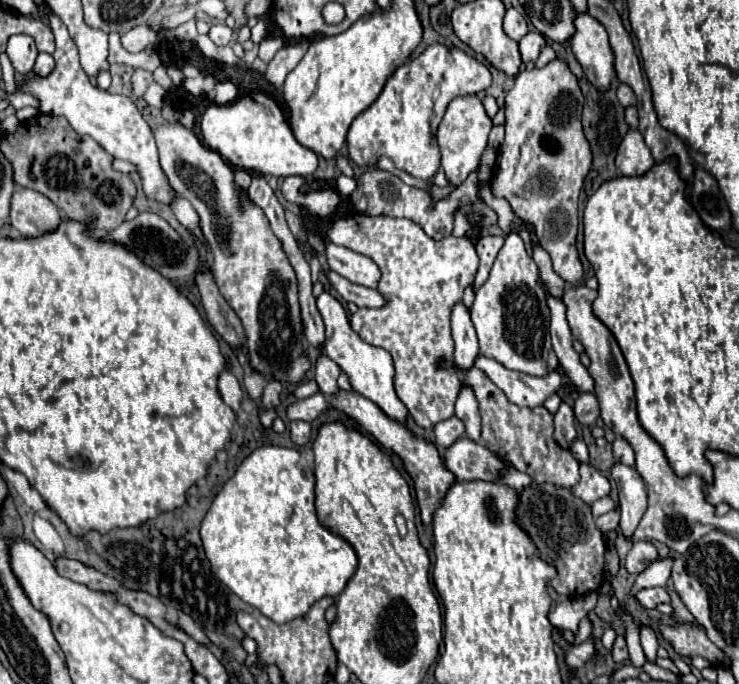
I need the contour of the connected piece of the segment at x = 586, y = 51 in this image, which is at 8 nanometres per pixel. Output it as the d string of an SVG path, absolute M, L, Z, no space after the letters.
M589 14L577 16L575 28L577 32L571 38L573 54L585 72L593 72L593 84L597 86L597 90L607 92L607 88L611 88L611 82L615 80L615 58L607 32Z

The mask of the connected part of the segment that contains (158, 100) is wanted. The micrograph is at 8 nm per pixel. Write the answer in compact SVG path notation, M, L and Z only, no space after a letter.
M153 82L153 84L149 86L149 90L145 92L147 104L149 104L149 106L157 106L157 108L163 106L163 96L165 96L165 90L163 90L157 82Z

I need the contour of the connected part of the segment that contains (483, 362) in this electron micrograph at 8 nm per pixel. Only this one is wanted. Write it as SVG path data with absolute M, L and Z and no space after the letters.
M481 354L477 356L475 366L479 370L483 370L491 378L491 382L495 386L499 386L505 392L505 396L517 406L529 406L529 408L543 406L547 396L559 392L559 388L561 388L559 372L551 372L543 378L527 376L523 372L507 370L507 368L503 368L503 364L499 364L491 358L485 358Z

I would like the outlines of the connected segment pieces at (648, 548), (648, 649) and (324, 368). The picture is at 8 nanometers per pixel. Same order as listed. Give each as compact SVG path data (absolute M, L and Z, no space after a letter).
M633 542L633 548L627 554L627 570L629 572L643 572L651 562L647 556L657 556L657 550L651 542Z
M643 628L643 630L641 630L641 646L643 646L643 650L645 650L647 660L649 660L649 662L655 662L655 654L657 654L659 644L657 644L657 634L655 634L653 628Z
M321 354L315 362L315 382L319 388L327 394L337 392L337 376L339 376L339 366L325 354Z

